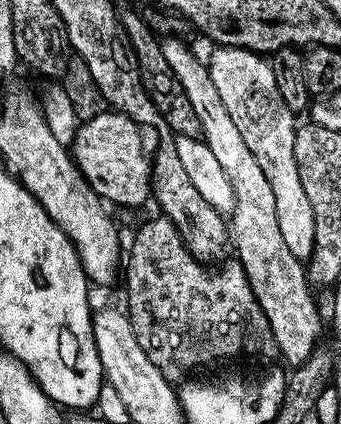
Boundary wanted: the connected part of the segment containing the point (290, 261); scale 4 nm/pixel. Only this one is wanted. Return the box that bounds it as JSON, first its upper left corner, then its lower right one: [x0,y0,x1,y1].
[161,36,322,368]

